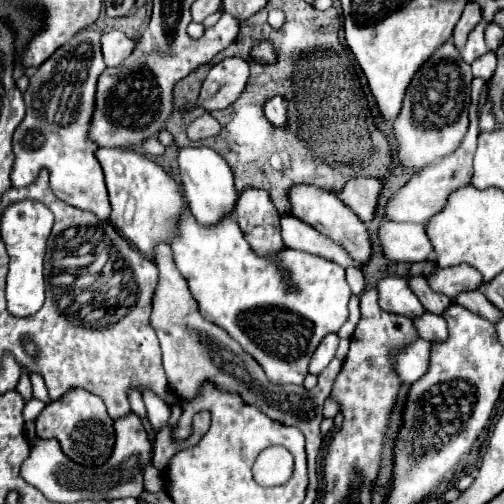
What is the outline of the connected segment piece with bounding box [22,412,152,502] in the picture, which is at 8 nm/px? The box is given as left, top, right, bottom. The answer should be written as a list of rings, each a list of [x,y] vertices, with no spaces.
[[[134,412],[114,420],[116,444],[110,460],[102,466],[80,466],[64,456],[58,440],[34,438],[30,456],[22,464],[22,478],[38,488],[52,502],[76,502],[76,500],[114,500],[114,498],[138,498],[142,494],[142,474],[146,464],[152,460],[152,442],[142,424],[142,418]]]

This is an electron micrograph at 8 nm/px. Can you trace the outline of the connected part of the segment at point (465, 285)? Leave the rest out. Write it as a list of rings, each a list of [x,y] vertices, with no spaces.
[[[458,264],[452,268],[440,268],[436,266],[434,272],[426,276],[432,290],[446,294],[448,298],[454,298],[456,292],[464,290],[476,290],[482,284],[480,272],[468,264]]]

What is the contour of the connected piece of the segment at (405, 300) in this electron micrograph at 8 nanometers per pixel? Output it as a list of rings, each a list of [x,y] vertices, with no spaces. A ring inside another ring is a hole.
[[[386,276],[378,282],[376,290],[378,290],[378,296],[380,296],[378,298],[380,308],[384,308],[386,312],[402,314],[402,316],[408,316],[408,318],[416,318],[416,316],[424,314],[424,306],[416,298],[416,294],[410,292],[404,278]]]

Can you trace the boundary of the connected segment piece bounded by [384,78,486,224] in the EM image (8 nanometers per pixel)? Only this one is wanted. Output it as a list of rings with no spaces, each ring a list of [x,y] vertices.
[[[474,78],[472,80],[472,104],[470,104],[470,128],[468,134],[462,142],[462,146],[458,148],[456,154],[448,156],[448,160],[440,160],[438,164],[432,164],[428,168],[424,168],[420,174],[414,174],[410,178],[410,182],[406,186],[402,186],[396,194],[392,194],[386,202],[386,210],[384,210],[384,218],[392,220],[392,222],[414,222],[414,224],[426,224],[428,218],[432,218],[436,212],[440,212],[440,208],[446,204],[446,198],[450,196],[450,192],[454,192],[456,188],[464,186],[470,182],[472,178],[472,156],[478,144],[478,136],[480,136],[480,128],[478,128],[478,116],[480,116],[480,94],[486,86],[486,80],[482,78]]]

